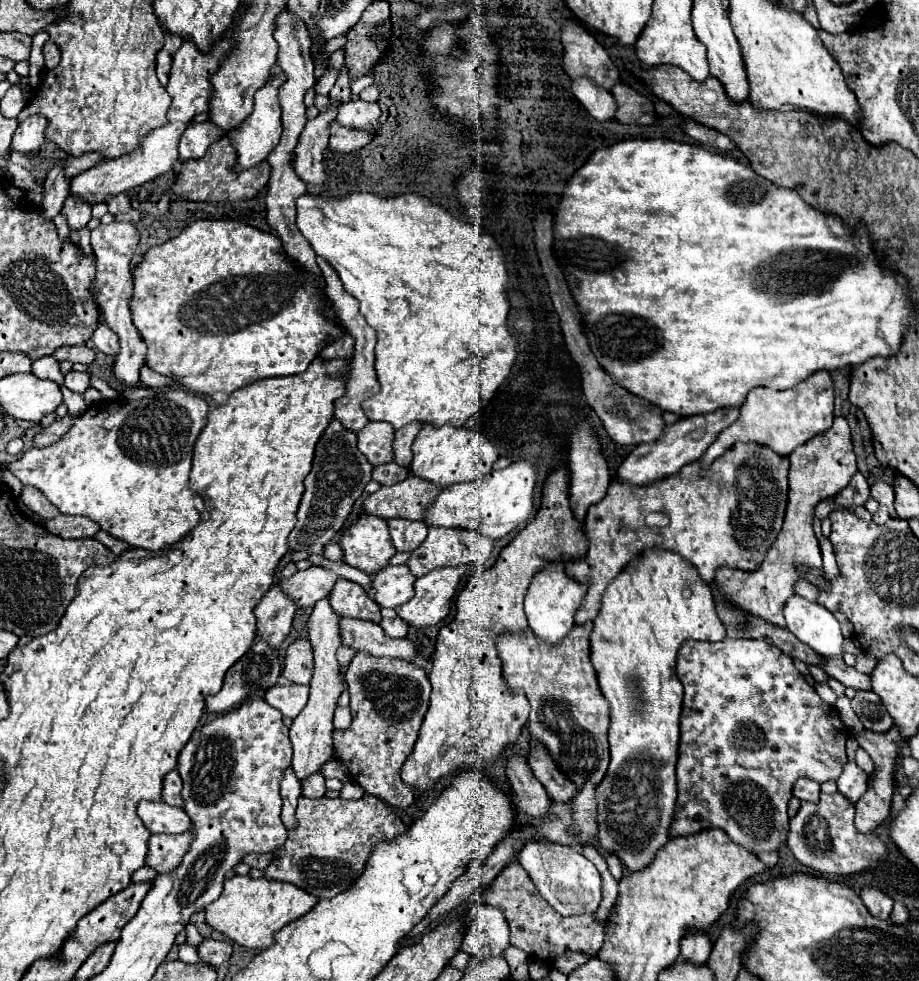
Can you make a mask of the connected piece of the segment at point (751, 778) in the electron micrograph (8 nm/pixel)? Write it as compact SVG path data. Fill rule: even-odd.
M724 638L720 642L698 642L698 640L686 640L678 650L678 666L676 674L684 686L684 704L682 704L682 716L680 716L680 746L678 746L678 764L676 764L676 778L678 778L678 800L674 810L674 820L670 826L670 838L676 836L688 836L696 834L698 830L706 828L722 828L736 844L744 846L746 850L760 854L768 850L778 850L788 836L788 800L792 796L792 784L798 778L812 778L814 782L822 784L828 780L836 780L847 763L846 741L850 736L850 730L844 726L834 706L826 704L814 688L804 680L804 676L796 670L792 658L788 658L784 652L780 652L776 646L764 642L764 640L746 640L746 638Z

